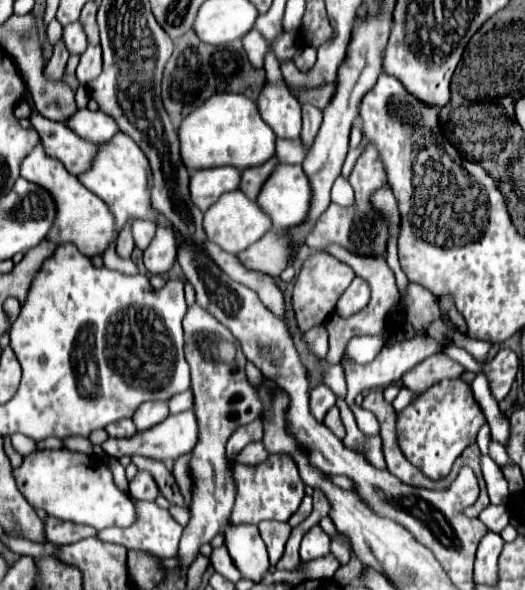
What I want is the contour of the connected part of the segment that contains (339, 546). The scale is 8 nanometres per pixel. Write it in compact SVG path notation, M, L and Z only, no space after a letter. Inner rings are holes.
M341 534L339 538L333 538L333 540L331 540L331 552L333 552L333 556L335 556L341 564L347 564L347 562L349 562L349 558L351 558L351 546L349 546L347 534Z

